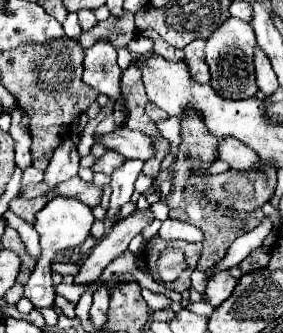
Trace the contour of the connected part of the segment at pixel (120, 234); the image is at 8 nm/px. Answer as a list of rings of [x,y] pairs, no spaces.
[[[147,208],[147,210],[135,210],[131,216],[123,218],[119,224],[115,224],[113,230],[111,230],[111,234],[107,234],[103,240],[99,240],[93,246],[93,250],[89,252],[89,256],[81,264],[81,270],[75,276],[73,284],[81,286],[81,284],[91,284],[93,280],[97,280],[101,276],[101,272],[117,256],[121,256],[127,250],[127,246],[133,240],[133,236],[137,236],[139,232],[143,232],[153,220],[155,220],[155,216]]]

